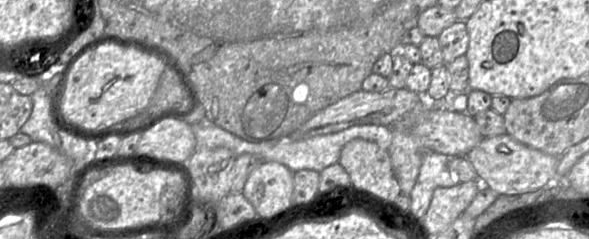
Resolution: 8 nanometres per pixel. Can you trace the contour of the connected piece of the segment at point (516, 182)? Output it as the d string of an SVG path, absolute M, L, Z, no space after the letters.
M507 133L483 138L466 157L474 167L480 182L499 195L516 195L546 188L556 180L559 164L559 157L530 148Z

